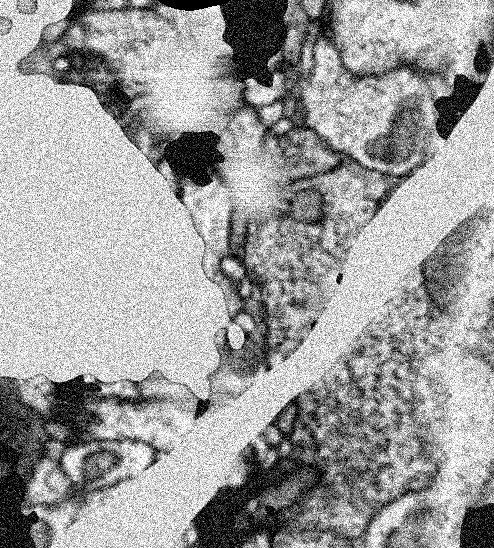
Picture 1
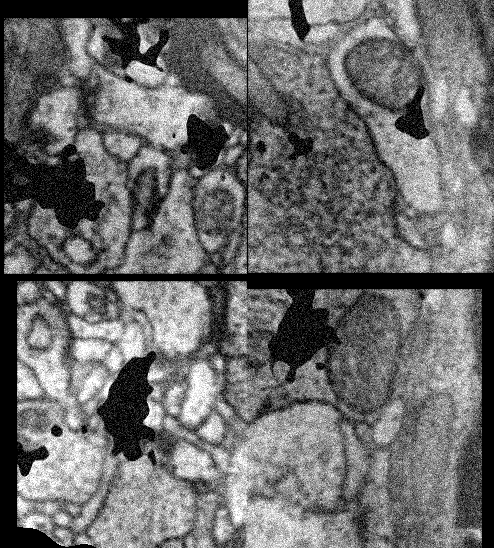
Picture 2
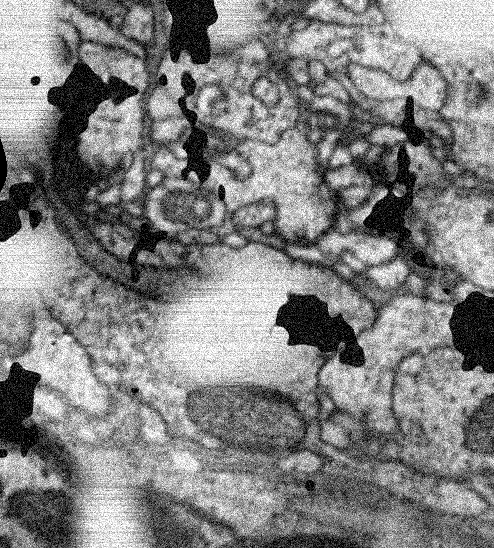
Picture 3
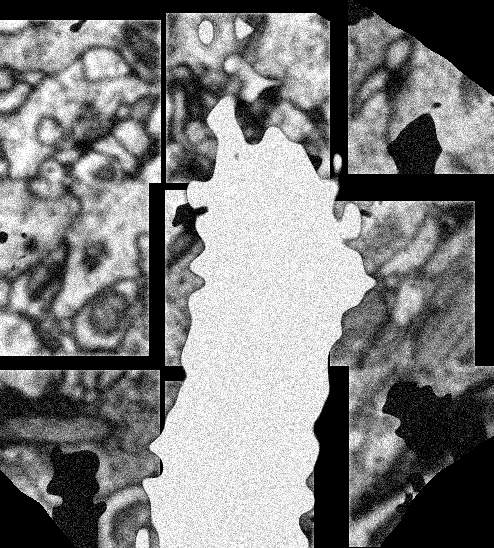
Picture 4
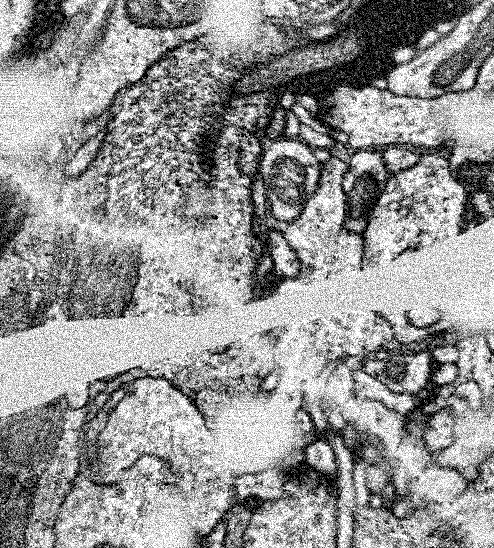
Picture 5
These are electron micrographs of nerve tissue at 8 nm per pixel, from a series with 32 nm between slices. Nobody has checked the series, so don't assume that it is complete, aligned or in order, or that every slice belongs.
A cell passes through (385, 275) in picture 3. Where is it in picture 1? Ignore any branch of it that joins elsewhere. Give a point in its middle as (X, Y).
(272, 112)

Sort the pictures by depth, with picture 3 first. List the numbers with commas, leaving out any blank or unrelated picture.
3, 5, 2, 4, 1

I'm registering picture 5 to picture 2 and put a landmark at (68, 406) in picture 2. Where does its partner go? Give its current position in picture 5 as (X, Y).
(410, 496)

